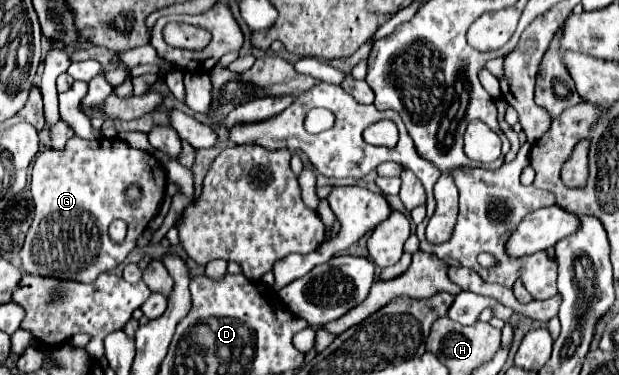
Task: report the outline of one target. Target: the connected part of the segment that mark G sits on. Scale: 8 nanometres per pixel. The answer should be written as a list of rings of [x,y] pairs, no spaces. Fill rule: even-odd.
[[[74,135],[68,139],[64,149],[44,149],[36,155],[30,187],[34,197],[34,221],[26,233],[26,241],[20,251],[24,273],[92,283],[100,273],[116,269],[134,249],[134,239],[148,227],[150,219],[156,215],[166,195],[166,169],[154,155],[132,149],[120,139],[86,141]],[[132,185],[138,185],[142,195],[138,201],[128,203],[126,189]],[[114,219],[122,219],[128,225],[128,235],[122,243],[114,243],[108,235],[108,225]]]

